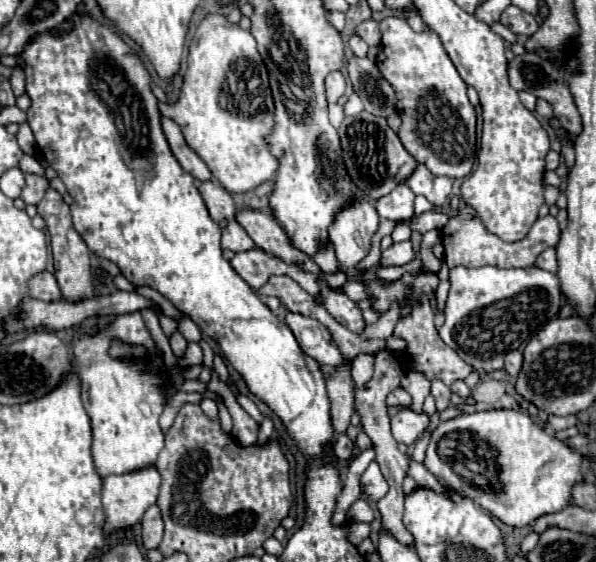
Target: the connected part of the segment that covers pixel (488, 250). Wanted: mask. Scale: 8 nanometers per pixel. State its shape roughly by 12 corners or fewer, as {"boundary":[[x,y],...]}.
{"boundary":[[471,206],[441,242],[453,266],[529,268],[559,242],[557,220],[537,218],[519,242],[487,232]]}

